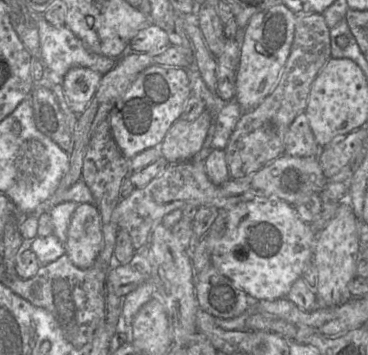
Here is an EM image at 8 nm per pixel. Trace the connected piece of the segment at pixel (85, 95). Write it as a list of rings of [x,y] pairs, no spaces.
[[[73,67],[64,76],[62,87],[70,109],[80,115],[93,98],[102,74],[86,67]]]

